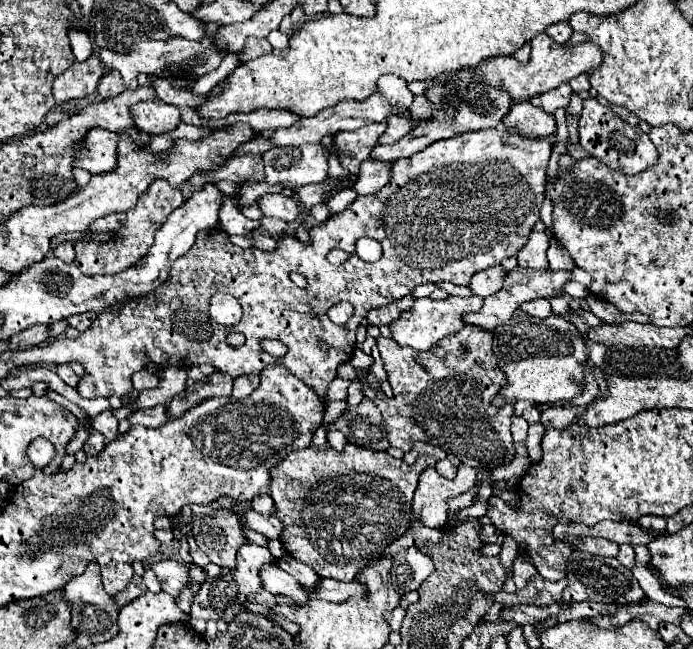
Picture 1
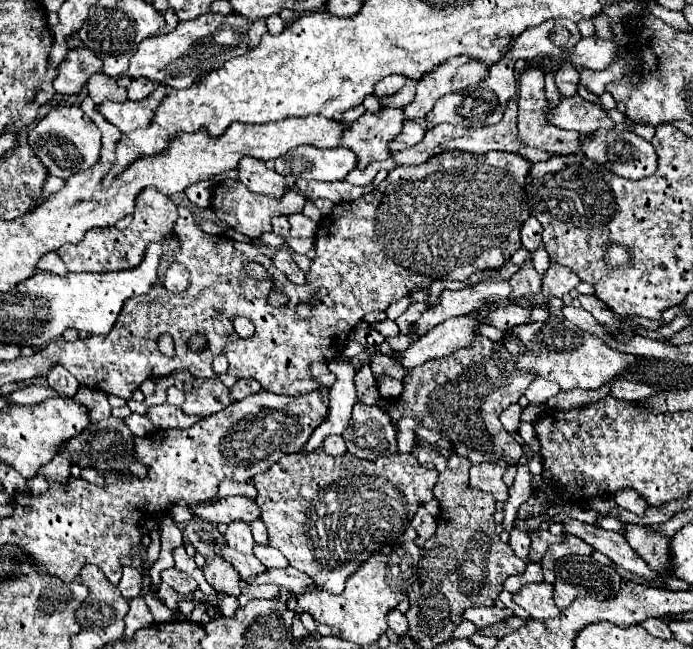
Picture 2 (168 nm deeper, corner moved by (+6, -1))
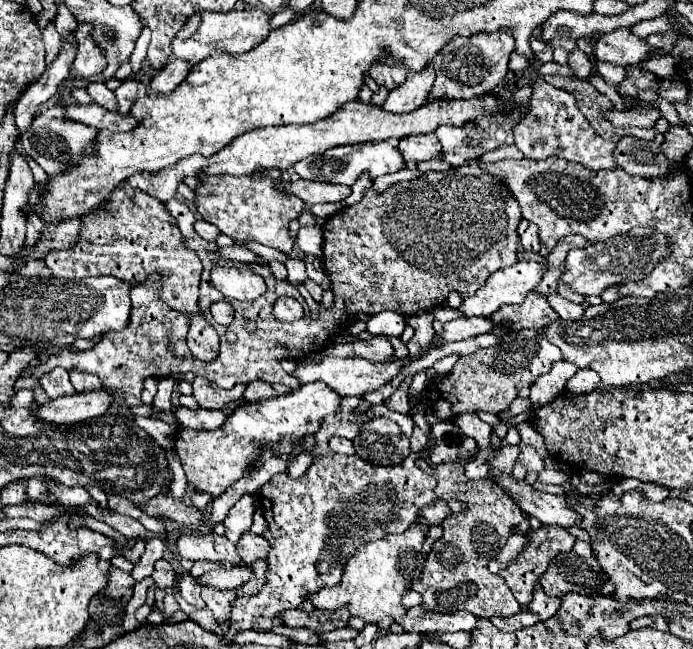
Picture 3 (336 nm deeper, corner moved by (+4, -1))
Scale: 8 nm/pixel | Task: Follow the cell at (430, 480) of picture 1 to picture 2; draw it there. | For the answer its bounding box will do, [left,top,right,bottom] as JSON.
[412,506,436,548]

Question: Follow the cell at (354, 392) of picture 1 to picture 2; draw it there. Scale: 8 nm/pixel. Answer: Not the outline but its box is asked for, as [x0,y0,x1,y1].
[302,360,358,454]

